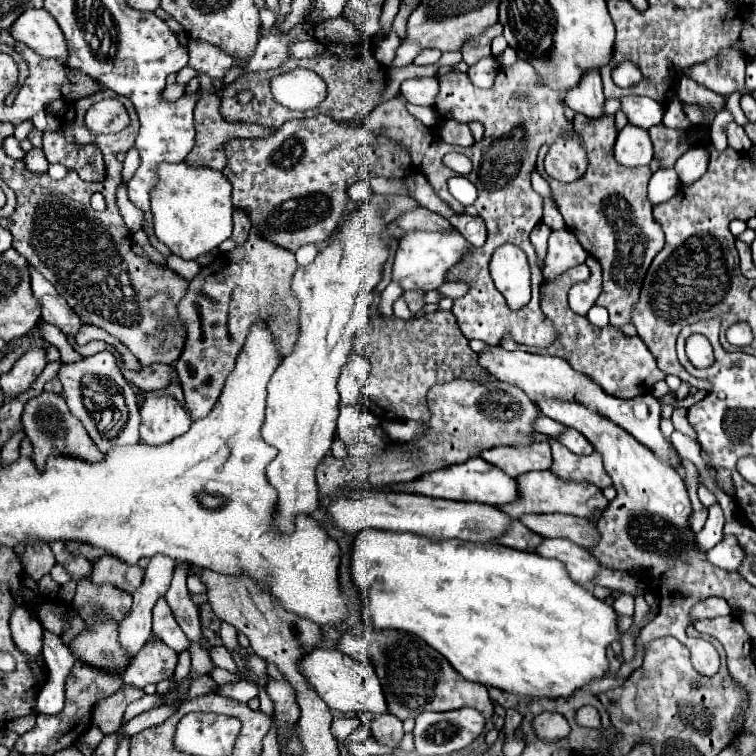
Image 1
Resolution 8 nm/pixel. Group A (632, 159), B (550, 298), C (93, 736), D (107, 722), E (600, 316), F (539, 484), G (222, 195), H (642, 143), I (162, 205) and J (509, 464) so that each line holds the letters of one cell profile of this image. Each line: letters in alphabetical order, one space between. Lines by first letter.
A H
B
C
D
E
F
G I
J

